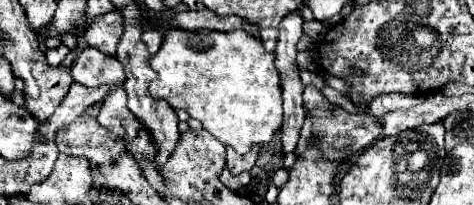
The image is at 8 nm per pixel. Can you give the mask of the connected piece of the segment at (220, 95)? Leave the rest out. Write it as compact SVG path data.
M244 29L222 31L164 31L164 43L160 51L150 59L150 67L156 71L156 79L150 91L156 99L164 99L174 109L184 109L192 119L198 119L206 131L210 131L220 143L234 147L238 153L248 153L252 145L268 143L282 127L282 85L276 71L276 55L266 51L262 41Z

